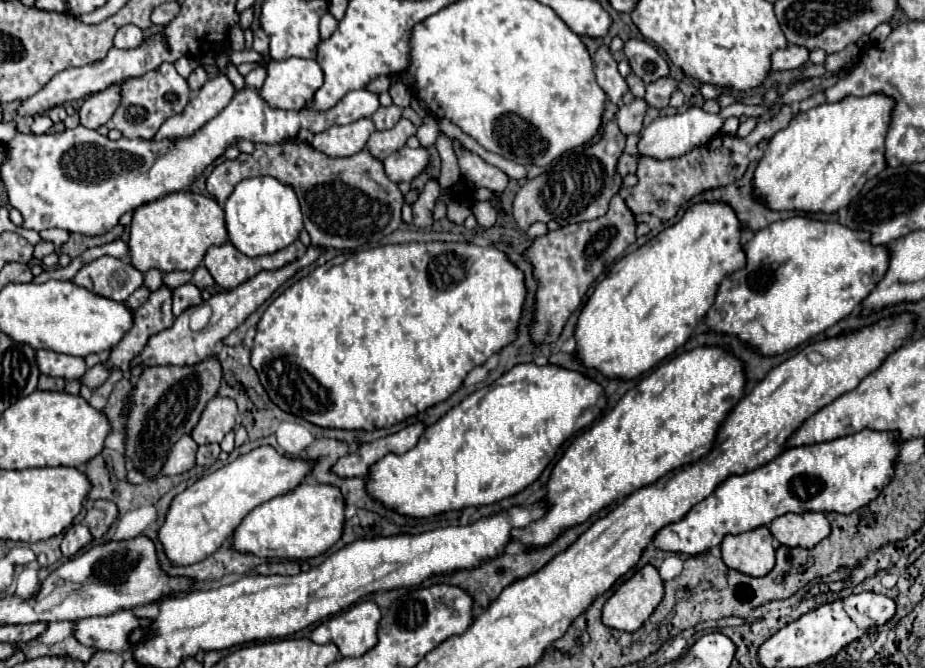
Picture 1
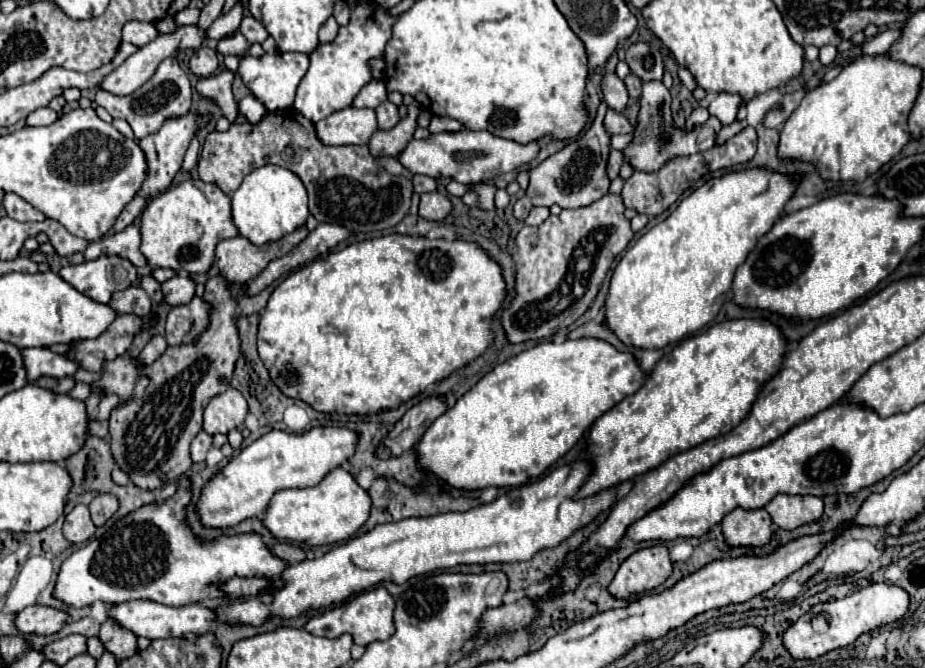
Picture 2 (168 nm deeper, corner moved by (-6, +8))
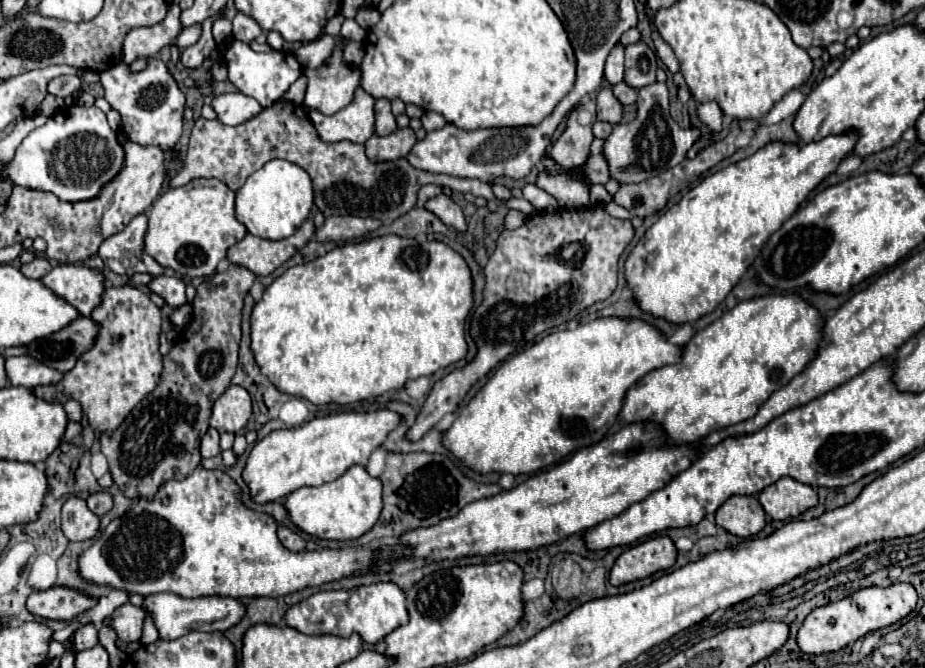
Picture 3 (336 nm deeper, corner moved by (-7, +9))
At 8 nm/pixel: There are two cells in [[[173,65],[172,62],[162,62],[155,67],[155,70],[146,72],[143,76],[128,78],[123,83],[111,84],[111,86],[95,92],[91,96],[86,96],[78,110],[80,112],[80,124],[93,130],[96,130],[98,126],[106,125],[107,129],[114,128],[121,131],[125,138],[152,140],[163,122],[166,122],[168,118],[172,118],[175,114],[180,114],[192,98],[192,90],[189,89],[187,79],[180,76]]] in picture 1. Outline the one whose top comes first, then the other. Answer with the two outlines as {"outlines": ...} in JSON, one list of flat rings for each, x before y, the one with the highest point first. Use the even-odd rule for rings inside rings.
{"outlines":[[[162,62,155,70,151,70,143,74,143,76,128,78,122,83,122,99,113,113,112,118,107,121,107,129,116,129,121,131,122,136,129,139,142,138,142,140,152,140,156,131,159,130,163,122,168,118,172,118,175,114,180,114,187,103,192,98,192,90,189,89,187,79,180,76,173,66,172,62]],[[114,83,91,96,86,96,80,112,80,124,96,130,98,126,106,125,122,99,122,83]]]}

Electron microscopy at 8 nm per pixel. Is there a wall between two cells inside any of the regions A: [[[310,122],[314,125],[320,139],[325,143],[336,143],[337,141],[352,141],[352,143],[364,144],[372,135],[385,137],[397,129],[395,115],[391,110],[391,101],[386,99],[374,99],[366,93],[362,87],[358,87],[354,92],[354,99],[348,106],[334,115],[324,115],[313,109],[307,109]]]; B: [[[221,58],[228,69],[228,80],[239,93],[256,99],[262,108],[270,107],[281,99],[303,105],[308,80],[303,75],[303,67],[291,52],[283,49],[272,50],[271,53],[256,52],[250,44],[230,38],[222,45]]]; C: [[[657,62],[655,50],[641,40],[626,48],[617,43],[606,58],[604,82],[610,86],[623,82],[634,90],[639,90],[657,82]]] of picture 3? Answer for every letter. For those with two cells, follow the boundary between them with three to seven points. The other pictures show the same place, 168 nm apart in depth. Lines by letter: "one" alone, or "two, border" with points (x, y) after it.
A: two, border (377, 100), (373, 105), (375, 133)
B: two, border (302, 73), (287, 88), (282, 98)
C: two, border (625, 48), (623, 65), (623, 81)

